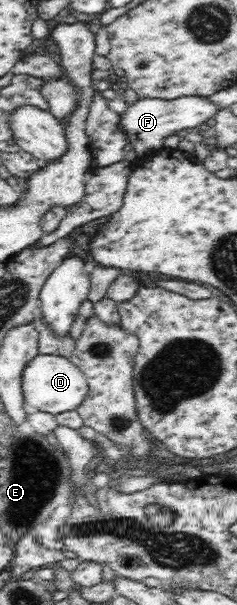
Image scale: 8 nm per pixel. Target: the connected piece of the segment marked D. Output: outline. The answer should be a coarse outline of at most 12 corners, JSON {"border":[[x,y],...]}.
{"border":[[39,353],[21,377],[24,400],[54,415],[88,391],[69,357]]}

